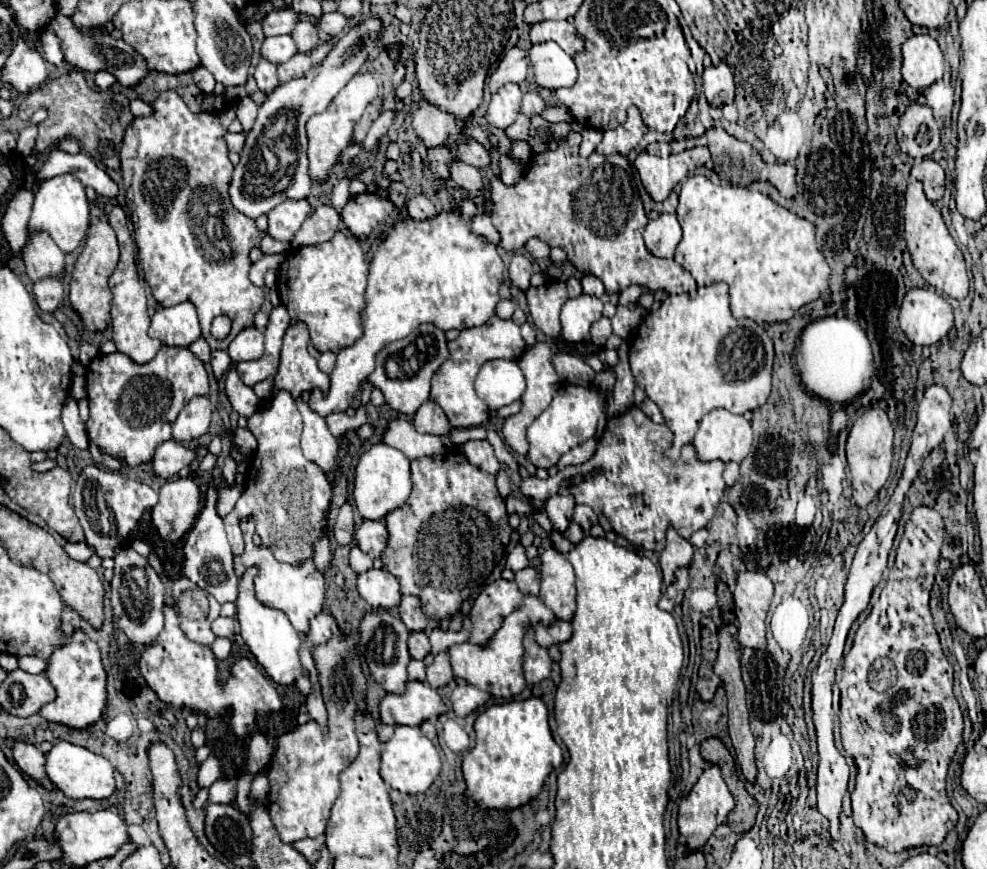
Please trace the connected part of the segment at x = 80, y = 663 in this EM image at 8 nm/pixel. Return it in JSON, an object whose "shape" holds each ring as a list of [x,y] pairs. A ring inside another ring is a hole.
{"shape":[[[80,628],[74,630],[70,638],[60,648],[54,648],[52,656],[46,660],[48,668],[44,676],[56,690],[56,700],[40,708],[40,716],[70,728],[86,728],[88,724],[100,720],[106,704],[106,672],[100,662],[100,650]]]}

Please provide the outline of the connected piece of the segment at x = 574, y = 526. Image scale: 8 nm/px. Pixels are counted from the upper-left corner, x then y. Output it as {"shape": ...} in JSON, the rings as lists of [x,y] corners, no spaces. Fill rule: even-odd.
{"shape":[[[571,521],[569,528],[565,533],[562,534],[563,537],[568,539],[570,542],[576,544],[586,536],[586,532],[574,521]]]}

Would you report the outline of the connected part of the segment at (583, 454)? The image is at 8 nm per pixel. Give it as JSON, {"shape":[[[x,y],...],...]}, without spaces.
{"shape":[[[590,438],[590,440],[586,440],[584,444],[568,450],[568,452],[560,458],[558,468],[562,470],[562,468],[566,468],[566,466],[570,466],[570,464],[574,464],[574,466],[584,464],[584,460],[590,460],[590,458],[592,458],[592,452],[596,452],[596,444],[598,444],[598,440],[596,440],[596,438]]]}

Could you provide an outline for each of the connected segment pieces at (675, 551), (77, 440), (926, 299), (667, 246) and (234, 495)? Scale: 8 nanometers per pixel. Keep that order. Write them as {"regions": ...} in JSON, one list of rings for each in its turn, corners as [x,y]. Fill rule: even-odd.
{"regions":[[[[668,528],[668,540],[666,540],[666,548],[660,554],[660,568],[664,574],[663,582],[669,586],[674,582],[674,573],[682,566],[688,566],[692,562],[694,556],[694,548],[688,540],[684,540],[674,528]]],[[[68,398],[66,400],[66,406],[62,410],[62,422],[64,422],[64,428],[66,428],[66,436],[68,440],[80,448],[80,450],[86,450],[88,448],[88,434],[86,434],[86,428],[80,420],[80,414],[78,414],[78,402],[74,398]]],[[[912,288],[902,302],[900,328],[912,344],[932,346],[954,326],[952,306],[934,288]]],[[[660,214],[656,220],[650,220],[644,228],[646,248],[654,256],[674,256],[674,248],[682,240],[682,228],[676,220],[676,214]]],[[[222,486],[222,490],[220,490],[220,496],[218,496],[218,514],[220,516],[226,516],[232,508],[234,508],[234,504],[236,504],[236,500],[240,498],[240,494],[242,494],[242,488],[240,486]]]]}

